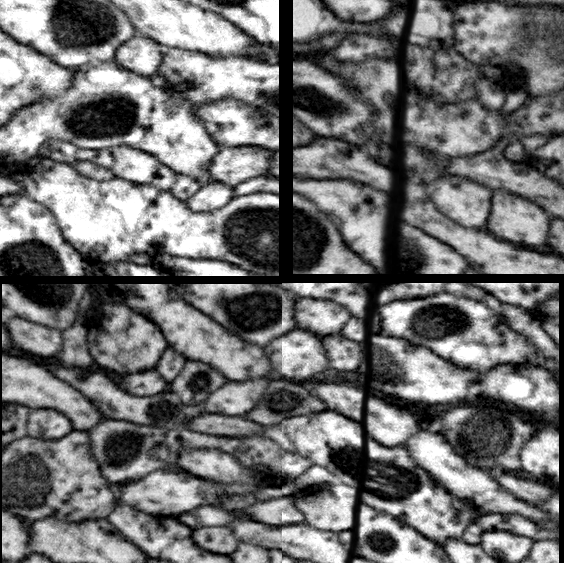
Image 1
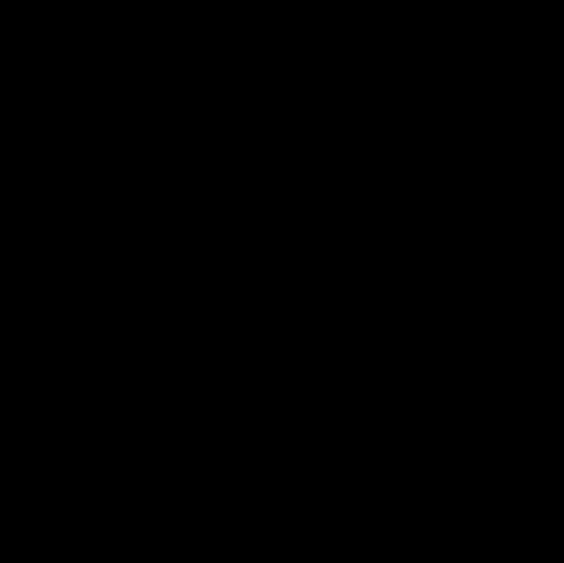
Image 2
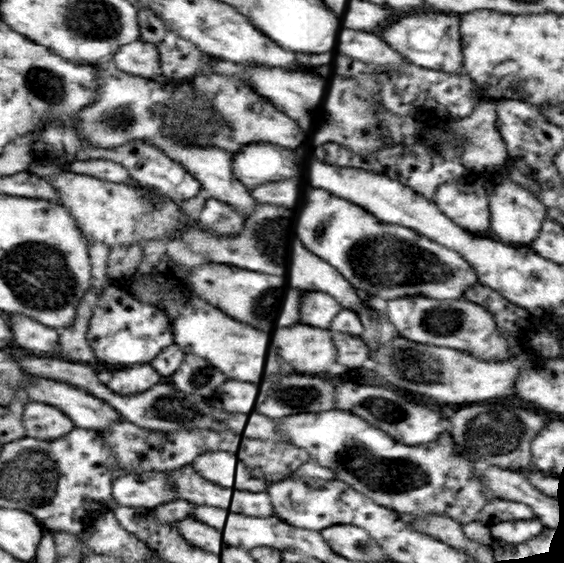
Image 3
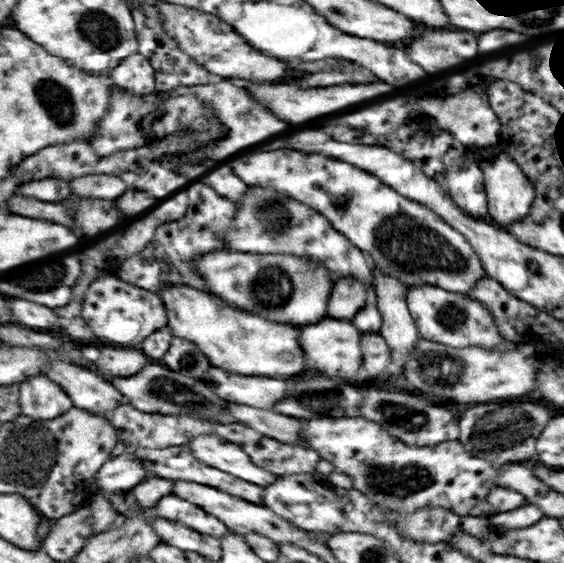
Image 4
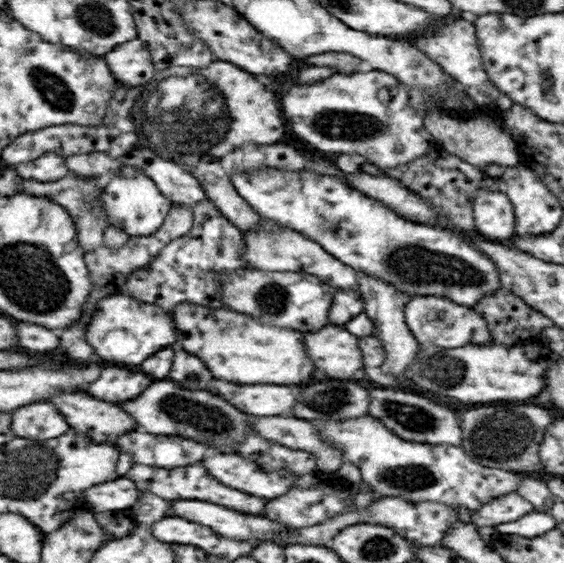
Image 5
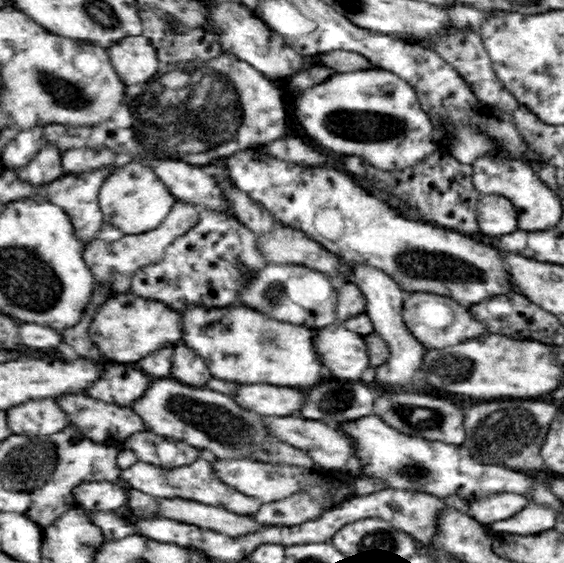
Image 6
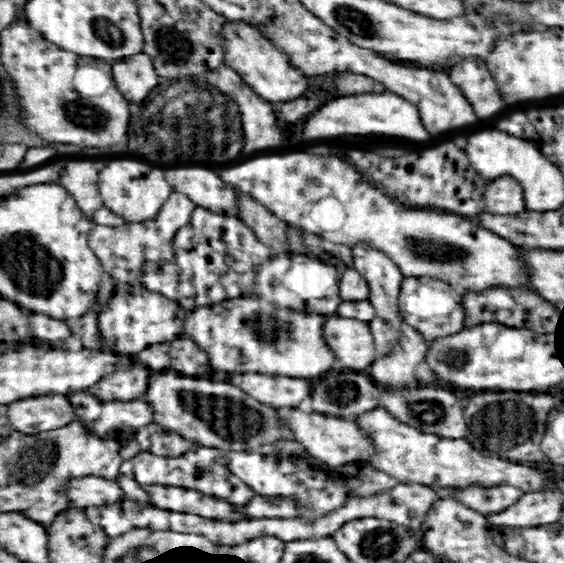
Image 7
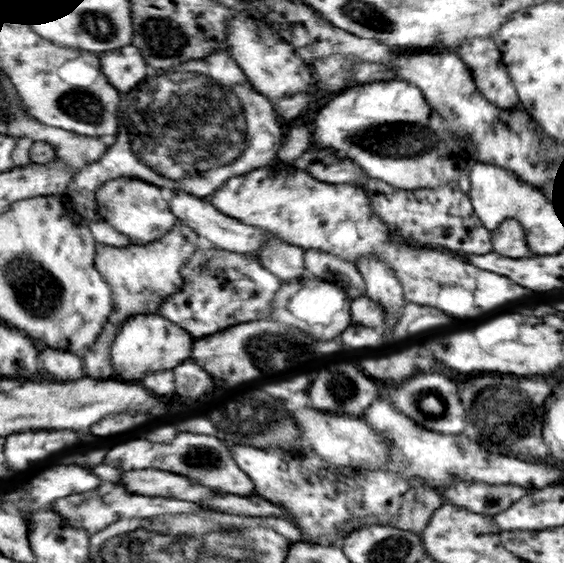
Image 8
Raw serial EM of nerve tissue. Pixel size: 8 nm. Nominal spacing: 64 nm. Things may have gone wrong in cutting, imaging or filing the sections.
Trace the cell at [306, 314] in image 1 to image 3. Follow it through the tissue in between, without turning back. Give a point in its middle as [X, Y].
[317, 309]

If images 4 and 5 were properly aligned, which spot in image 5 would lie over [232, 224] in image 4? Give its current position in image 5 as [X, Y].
[234, 242]

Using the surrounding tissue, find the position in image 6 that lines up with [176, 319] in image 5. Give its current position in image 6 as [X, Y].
[176, 315]

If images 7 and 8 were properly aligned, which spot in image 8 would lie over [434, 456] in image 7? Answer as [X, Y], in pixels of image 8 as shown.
[436, 456]

